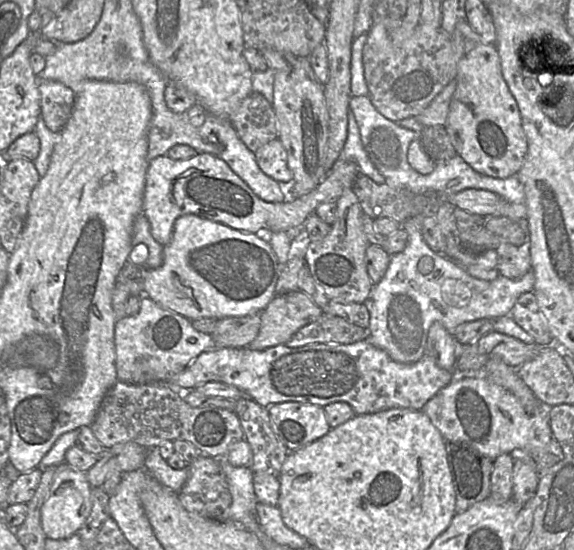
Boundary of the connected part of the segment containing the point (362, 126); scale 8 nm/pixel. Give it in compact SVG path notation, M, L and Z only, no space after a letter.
M369 95L352 96L349 106L358 124L363 147L388 185L406 189L414 194L431 196L437 198L438 201L464 189L474 188L492 191L510 202L525 202L524 187L516 175L495 178L481 174L474 170L459 154L444 161L436 161L435 168L430 174L420 174L411 167L407 159L410 143L418 137L418 133L424 128L415 117L397 122L391 121L376 110Z

